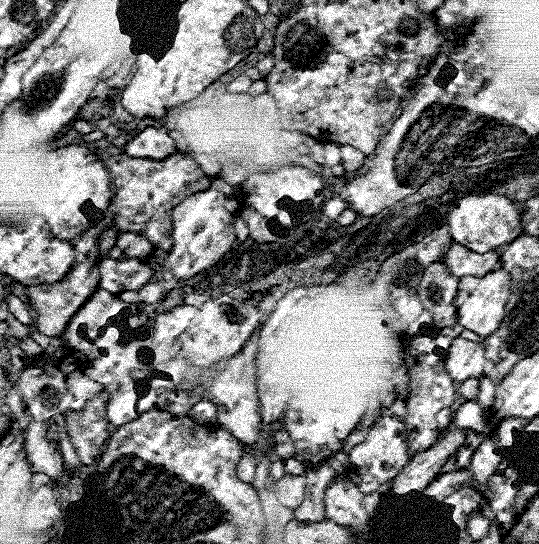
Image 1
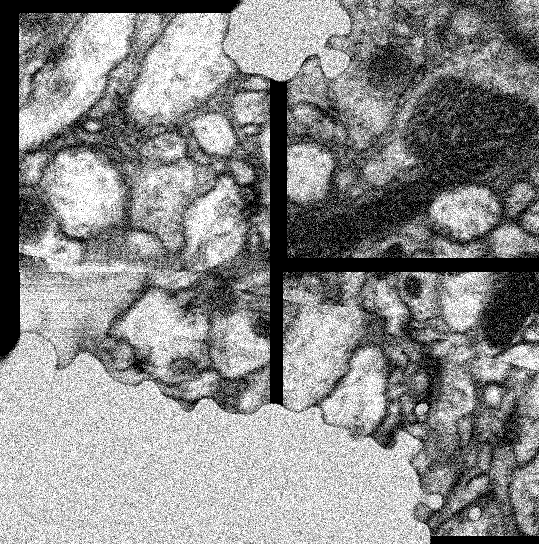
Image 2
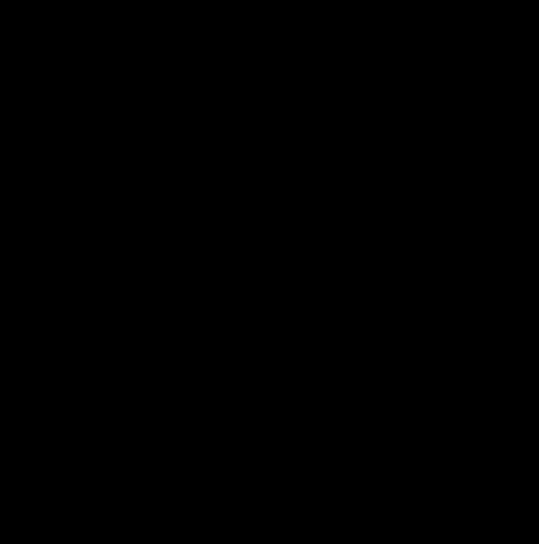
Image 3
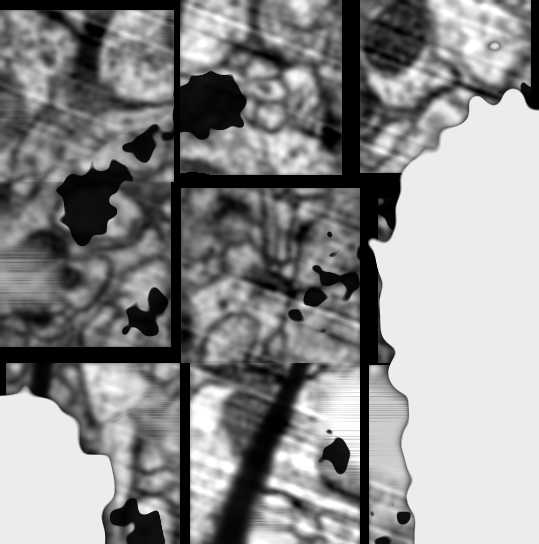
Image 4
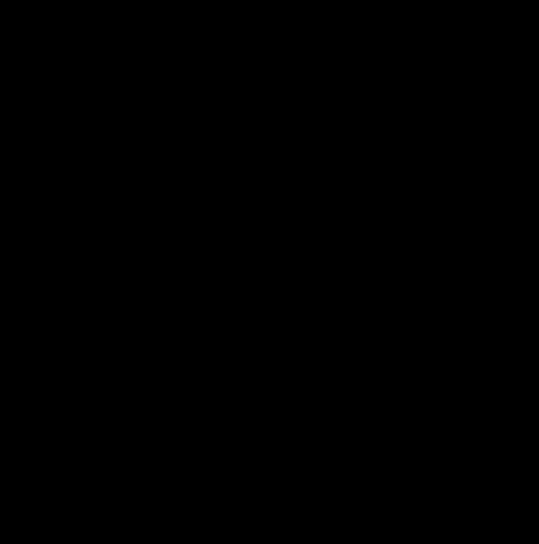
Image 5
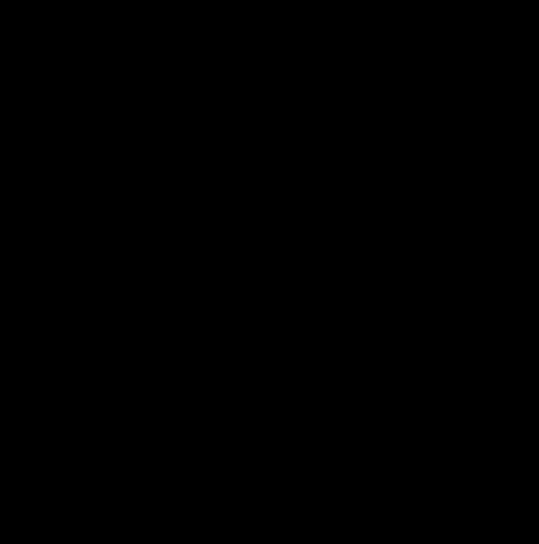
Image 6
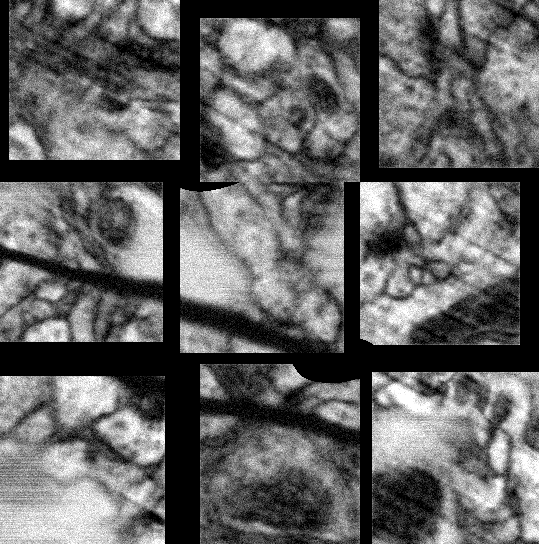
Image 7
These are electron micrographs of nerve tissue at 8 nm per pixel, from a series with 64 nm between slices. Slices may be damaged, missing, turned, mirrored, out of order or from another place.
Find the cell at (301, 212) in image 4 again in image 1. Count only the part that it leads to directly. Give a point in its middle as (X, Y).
(470, 390)

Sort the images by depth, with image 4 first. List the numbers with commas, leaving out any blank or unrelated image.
4, 7, 2, 1

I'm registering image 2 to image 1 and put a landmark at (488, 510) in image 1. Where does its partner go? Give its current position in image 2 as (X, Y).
(509, 516)

